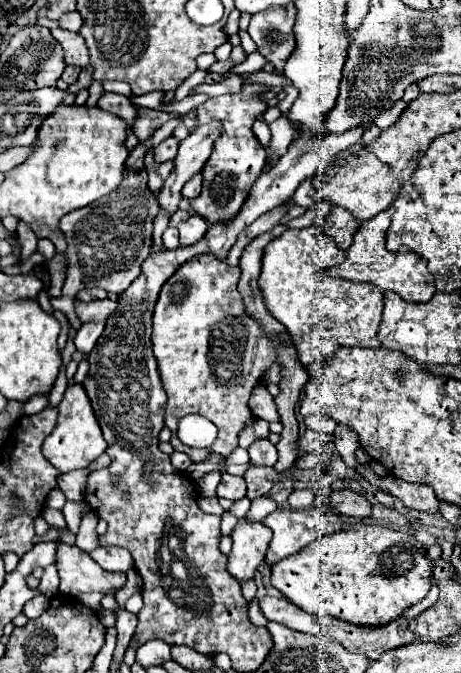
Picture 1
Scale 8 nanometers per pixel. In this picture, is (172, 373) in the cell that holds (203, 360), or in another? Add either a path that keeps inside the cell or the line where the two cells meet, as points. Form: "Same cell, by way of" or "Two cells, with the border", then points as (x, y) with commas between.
Same cell, by way of (187, 364)

